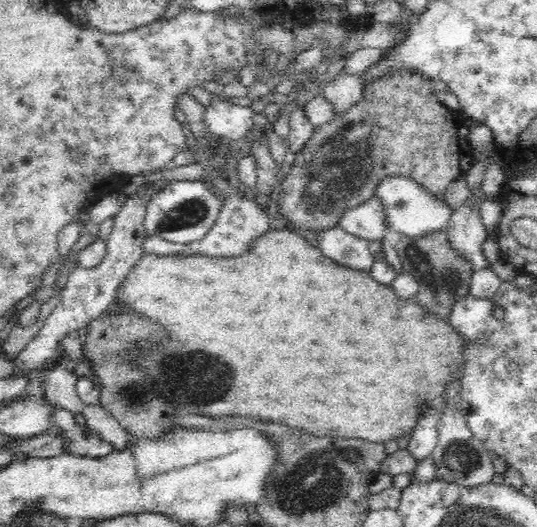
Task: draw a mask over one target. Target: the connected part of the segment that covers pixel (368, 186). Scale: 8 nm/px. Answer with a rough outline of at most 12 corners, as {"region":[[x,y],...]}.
{"region":[[406,67],[318,125],[279,190],[313,233],[408,177],[436,197],[468,120]]}

